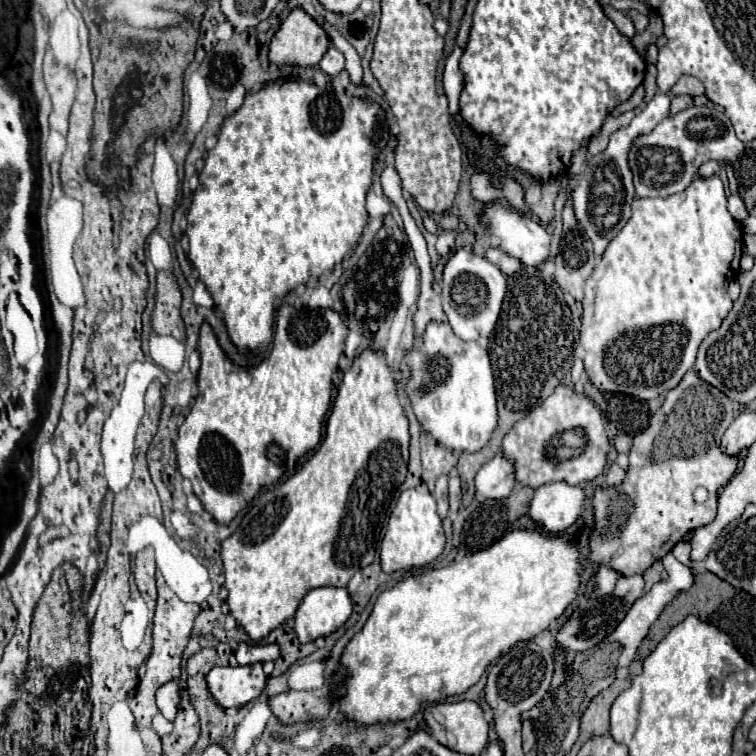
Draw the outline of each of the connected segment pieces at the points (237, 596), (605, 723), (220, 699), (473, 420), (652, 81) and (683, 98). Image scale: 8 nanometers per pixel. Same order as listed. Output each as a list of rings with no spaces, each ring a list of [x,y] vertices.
[[[368,348],[354,360],[350,370],[344,372],[326,424],[326,438],[318,450],[284,484],[262,492],[242,518],[238,530],[222,542],[220,556],[226,576],[224,586],[228,588],[226,602],[230,614],[252,640],[268,636],[272,628],[294,618],[308,590],[318,586],[346,586],[362,564],[374,562],[376,542],[386,522],[388,508],[408,474],[408,446],[408,418],[400,404],[386,354]]]
[[[616,678],[604,692],[592,698],[586,712],[580,718],[580,736],[578,742],[586,742],[592,736],[604,736],[610,732],[610,706],[620,692],[630,686],[628,678]]]
[[[262,664],[216,666],[208,672],[208,688],[222,708],[238,708],[256,700],[266,688],[268,676]]]
[[[432,322],[422,342],[416,342],[406,358],[412,366],[412,382],[408,382],[406,390],[422,428],[452,450],[456,464],[464,451],[484,448],[496,428],[496,392],[488,352],[480,350],[476,342],[460,340],[450,324]]]
[[[648,64],[648,72],[646,72],[646,78],[644,78],[644,88],[646,88],[646,100],[644,104],[658,92],[658,84],[656,84],[656,66],[654,64]]]
[[[689,95],[674,96],[674,98],[672,98],[672,108],[670,108],[670,116],[678,114],[680,110],[684,110],[684,108],[688,108],[688,106],[692,106],[692,104],[694,104],[692,96]]]

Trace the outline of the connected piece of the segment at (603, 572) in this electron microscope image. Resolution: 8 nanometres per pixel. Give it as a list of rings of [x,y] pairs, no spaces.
[[[602,564],[602,566],[598,568],[598,572],[596,572],[596,578],[594,578],[594,586],[596,586],[596,588],[594,588],[594,592],[588,596],[588,600],[596,600],[596,598],[602,598],[602,596],[610,594],[610,592],[614,590],[614,586],[616,586],[616,582],[618,582],[620,576],[622,576],[620,572],[616,572],[614,568]]]

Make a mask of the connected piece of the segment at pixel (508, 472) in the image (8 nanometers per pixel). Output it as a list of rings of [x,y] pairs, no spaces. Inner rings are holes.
[[[498,452],[490,462],[486,462],[476,474],[476,490],[484,498],[508,498],[516,486],[514,460]]]

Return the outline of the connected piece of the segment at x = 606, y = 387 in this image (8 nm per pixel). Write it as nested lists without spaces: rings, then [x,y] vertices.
[[[696,176],[692,180],[692,184],[684,192],[674,194],[674,196],[668,196],[668,198],[636,198],[632,202],[632,216],[630,216],[628,224],[608,244],[608,248],[606,248],[600,264],[590,274],[590,278],[586,280],[586,296],[584,296],[580,344],[582,344],[584,354],[586,354],[584,356],[584,370],[586,370],[588,378],[592,380],[592,384],[598,390],[602,390],[602,392],[622,392],[622,394],[628,394],[628,396],[636,396],[640,400],[652,400],[652,398],[658,398],[658,396],[666,394],[668,390],[676,388],[678,382],[682,380],[682,376],[694,366],[694,360],[696,360],[696,352],[698,352],[700,342],[712,330],[718,330],[720,324],[722,324],[722,320],[726,318],[726,314],[732,310],[732,300],[730,300],[730,296],[726,296],[728,294],[728,284],[740,272],[742,226],[728,212],[728,206],[726,204],[728,204],[728,198],[724,194],[724,186],[722,186],[722,180],[718,176],[710,176],[710,178]]]

